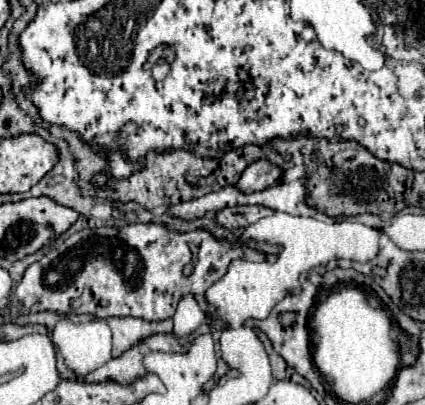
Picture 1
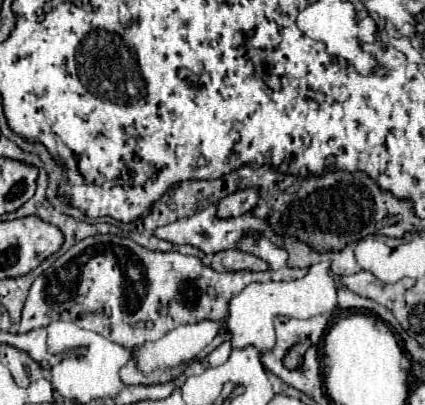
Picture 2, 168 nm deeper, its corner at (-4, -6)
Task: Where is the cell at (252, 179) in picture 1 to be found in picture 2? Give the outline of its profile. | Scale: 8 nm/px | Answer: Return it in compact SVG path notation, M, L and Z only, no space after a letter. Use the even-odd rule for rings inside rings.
M236 191L236 195L228 195L218 203L216 217L228 219L228 217L244 215L244 213L252 211L252 207L256 205L258 199L260 199L260 195L256 195L256 191Z

